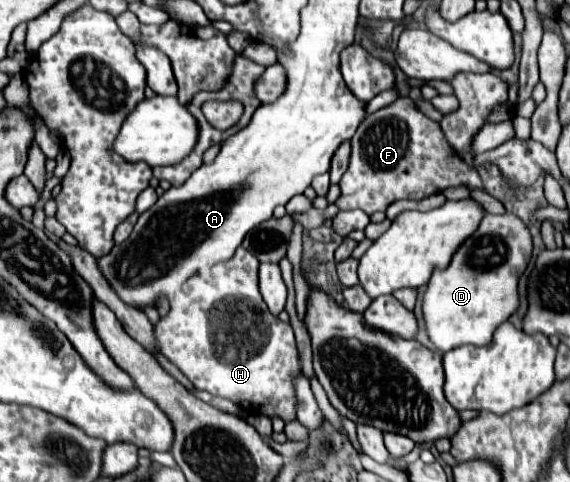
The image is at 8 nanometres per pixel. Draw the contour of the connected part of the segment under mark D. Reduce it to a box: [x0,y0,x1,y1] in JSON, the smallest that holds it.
[422,213,532,353]

